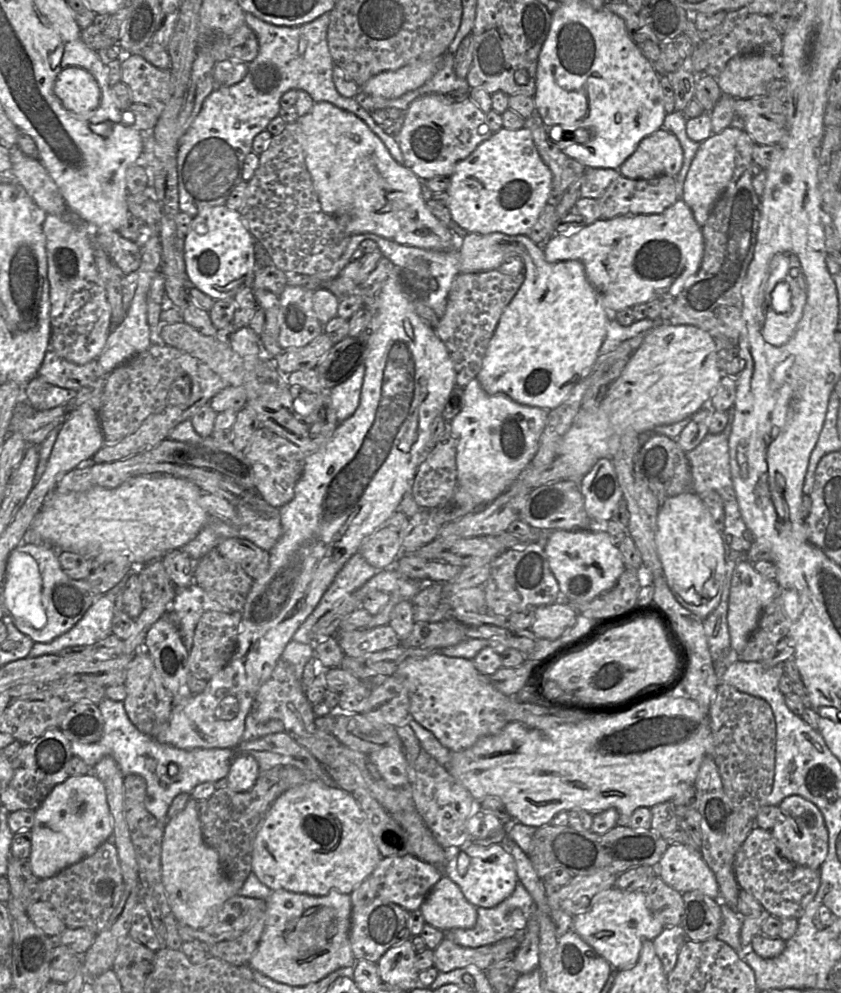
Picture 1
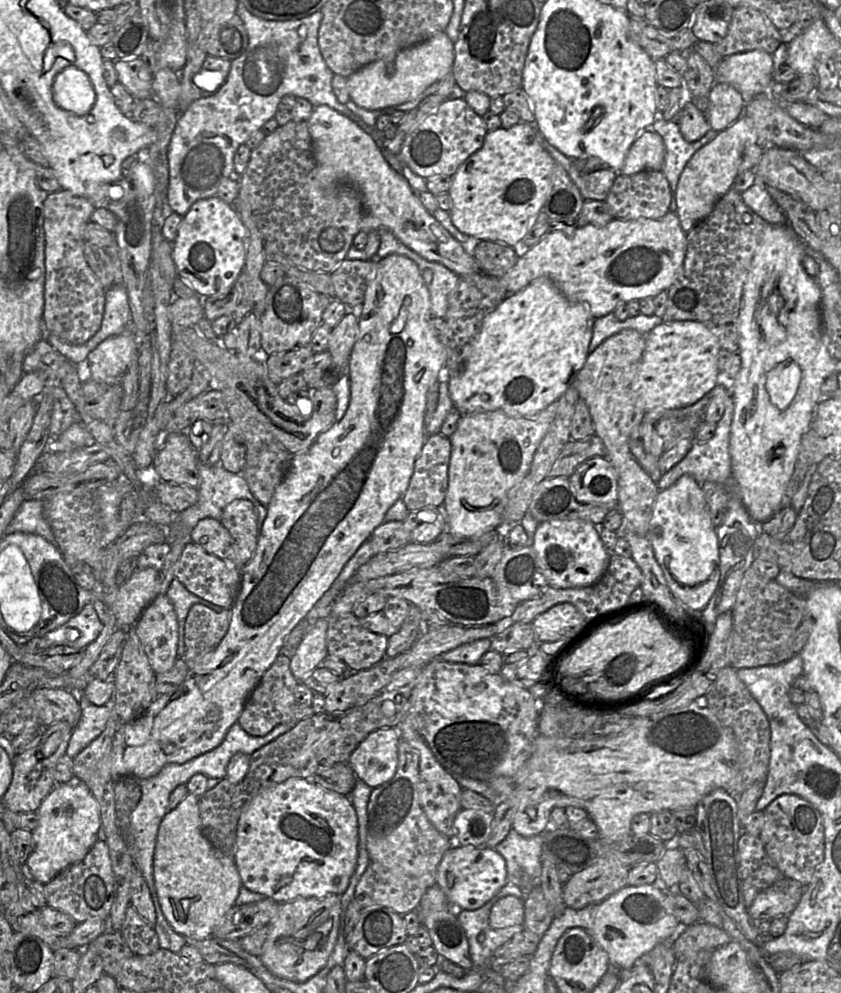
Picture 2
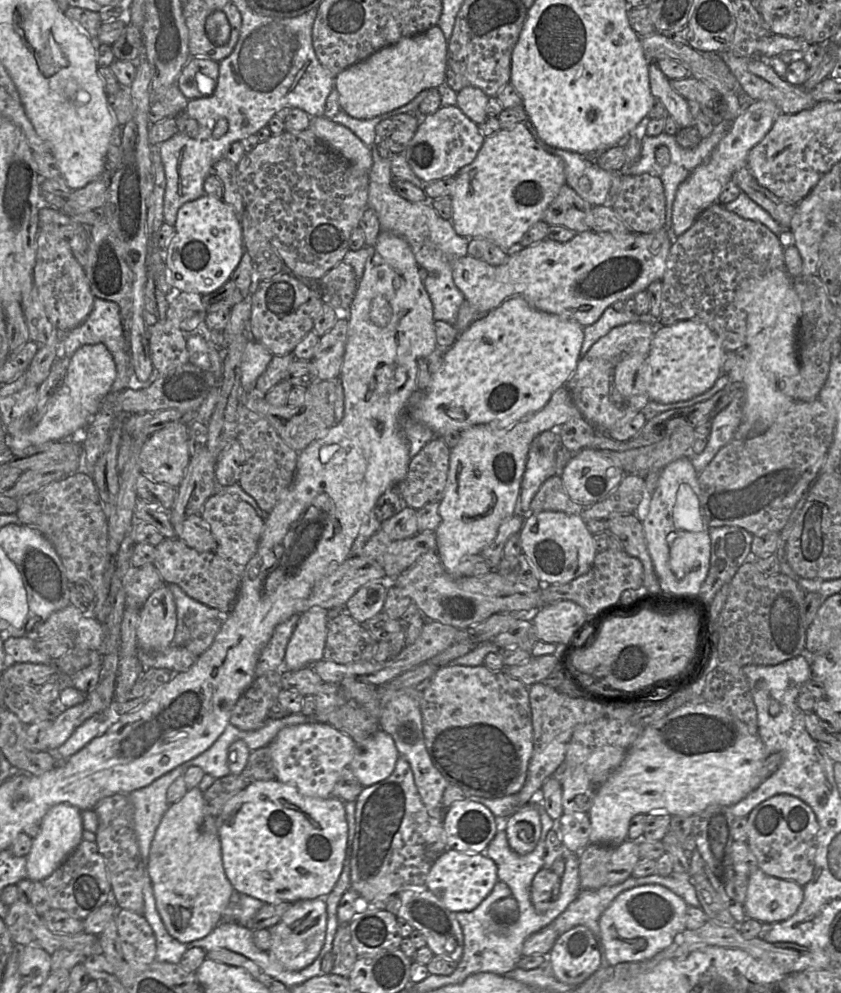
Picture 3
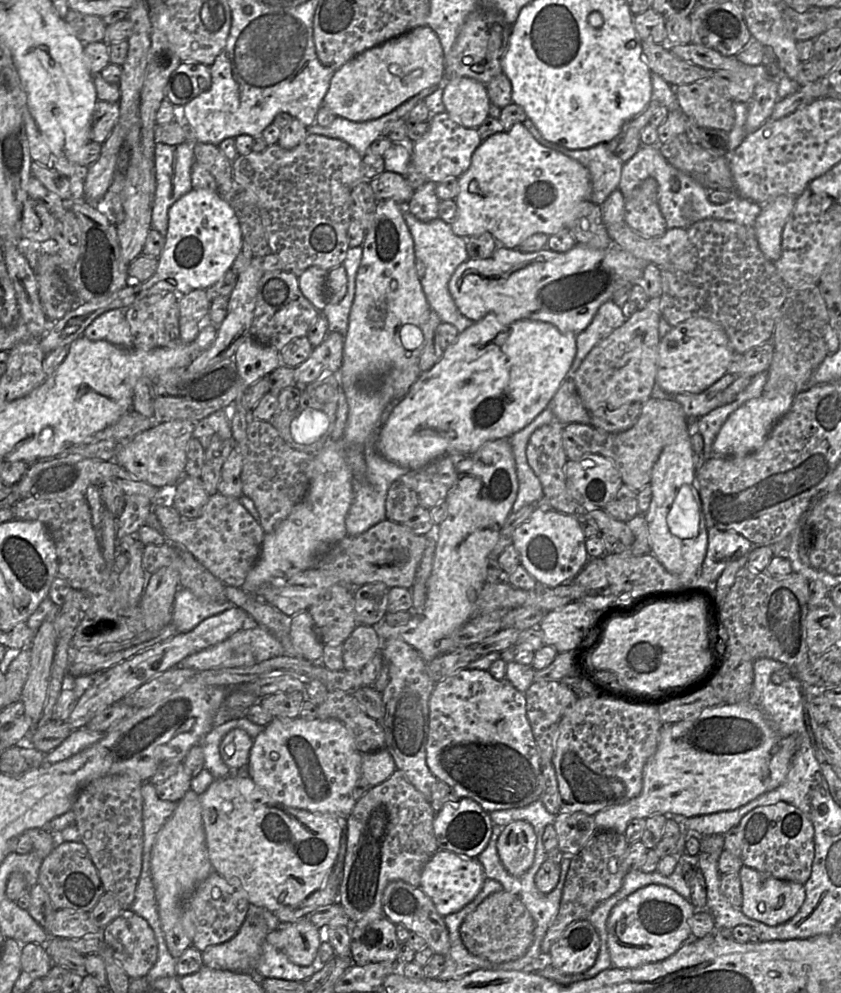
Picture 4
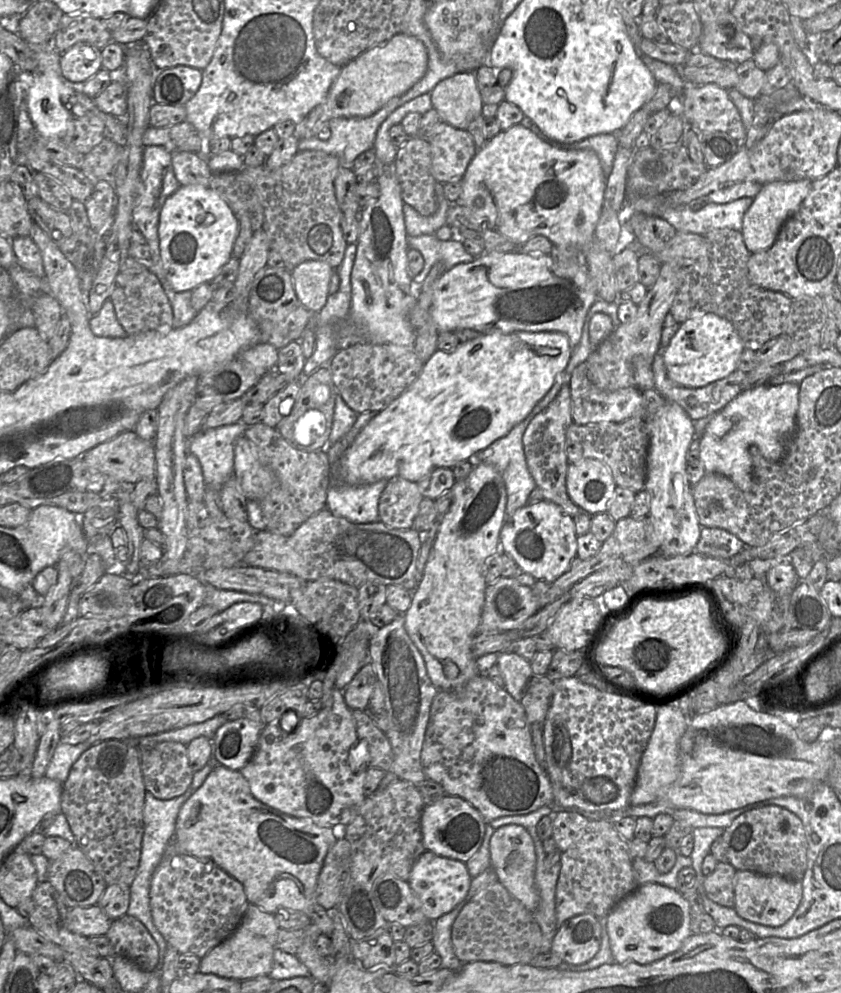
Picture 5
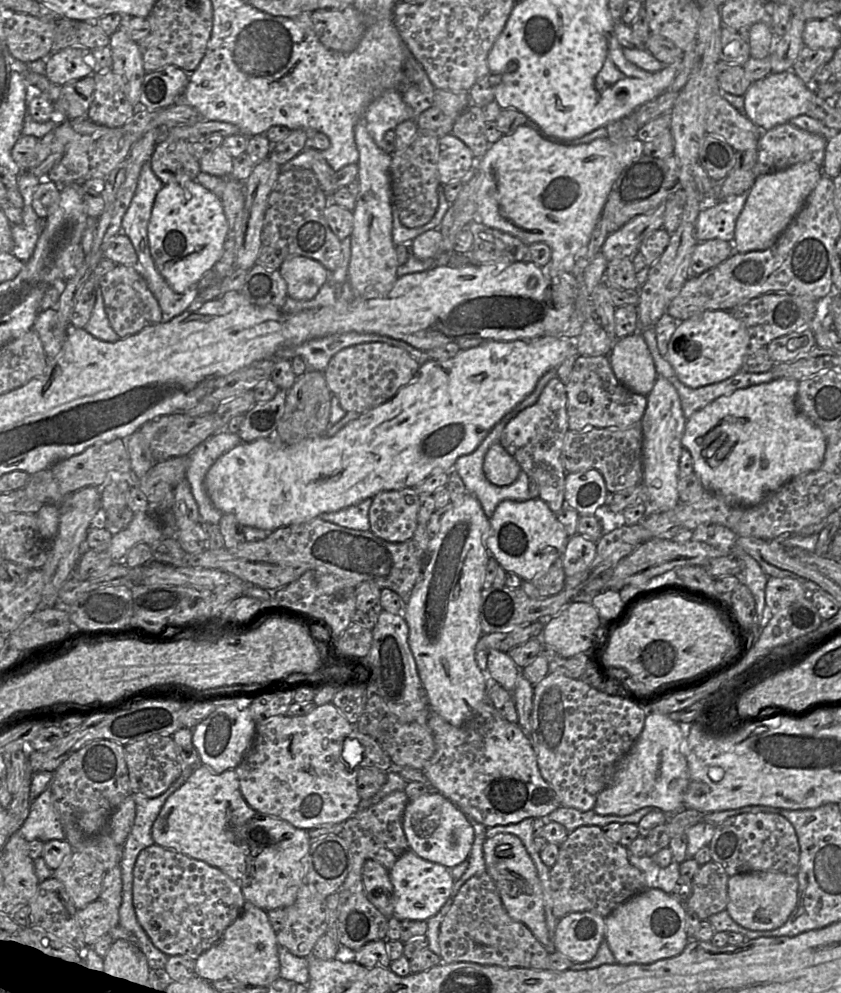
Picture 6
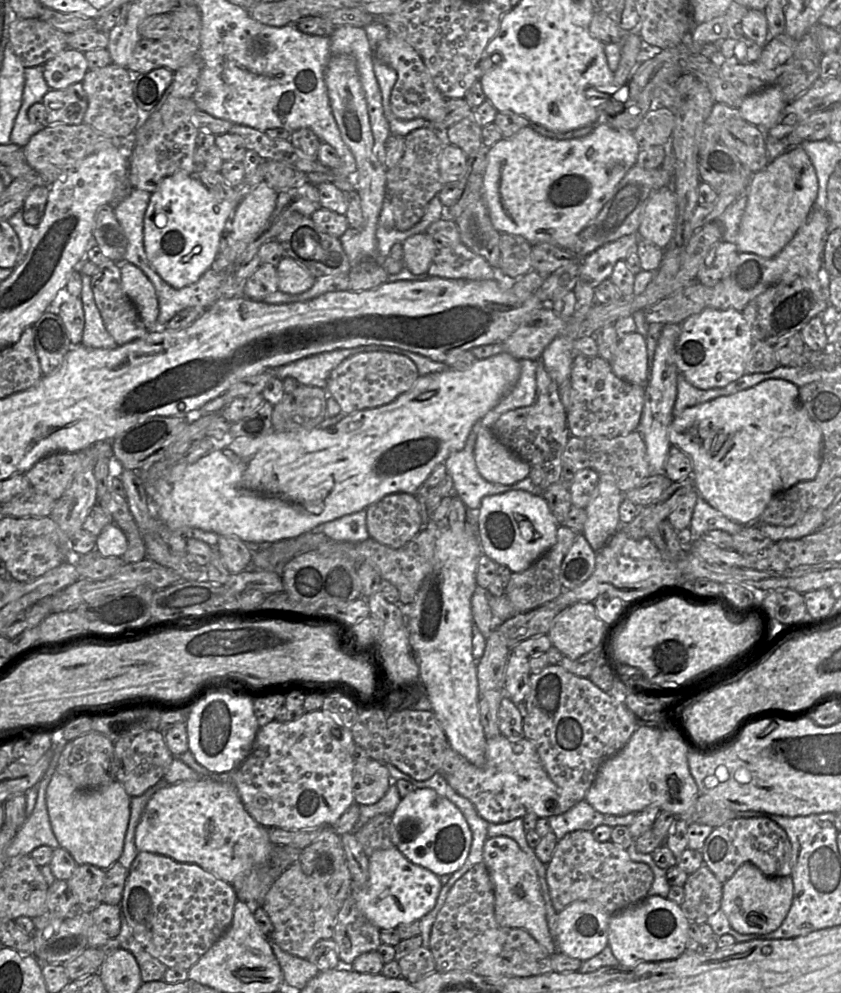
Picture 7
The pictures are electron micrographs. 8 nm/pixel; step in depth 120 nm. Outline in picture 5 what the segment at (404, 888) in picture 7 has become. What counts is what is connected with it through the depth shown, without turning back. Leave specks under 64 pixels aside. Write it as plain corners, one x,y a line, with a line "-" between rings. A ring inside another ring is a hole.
425,851
413,864
407,882
420,902
422,913
428,920
435,921
454,909
467,896
471,880
464,862

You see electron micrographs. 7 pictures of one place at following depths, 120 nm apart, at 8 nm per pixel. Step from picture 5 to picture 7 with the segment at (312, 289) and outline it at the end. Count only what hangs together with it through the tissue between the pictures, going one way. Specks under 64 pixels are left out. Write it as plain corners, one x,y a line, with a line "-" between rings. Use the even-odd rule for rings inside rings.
284,256
276,267
278,289
287,294
300,294
310,289
315,277
291,257

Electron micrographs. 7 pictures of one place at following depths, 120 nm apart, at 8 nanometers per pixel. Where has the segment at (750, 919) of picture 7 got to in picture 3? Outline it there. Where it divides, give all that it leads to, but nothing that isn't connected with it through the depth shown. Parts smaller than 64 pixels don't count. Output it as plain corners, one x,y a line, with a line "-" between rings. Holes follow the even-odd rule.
757,869
748,876
747,896
743,906
748,918
772,924
791,917
802,903
803,896
803,887
795,881
769,876

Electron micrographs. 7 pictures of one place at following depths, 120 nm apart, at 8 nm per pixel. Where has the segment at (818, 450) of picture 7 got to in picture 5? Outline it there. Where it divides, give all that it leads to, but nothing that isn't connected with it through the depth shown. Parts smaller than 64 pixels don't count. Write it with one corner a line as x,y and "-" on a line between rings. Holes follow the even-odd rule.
782,383
779,385
767,385
763,384
760,386
747,388
738,394
734,399
732,399
726,406
724,406
720,411
712,415
711,420
706,425
704,432
698,437
699,439
699,459
703,462
706,473
719,473
728,477
740,490
744,492
750,492
754,489
754,483
756,480
756,471
754,463
754,451
757,450
759,454
765,458
770,463
779,462
784,454
787,447
787,442
796,429
796,413
798,411
799,404
799,385
795,383

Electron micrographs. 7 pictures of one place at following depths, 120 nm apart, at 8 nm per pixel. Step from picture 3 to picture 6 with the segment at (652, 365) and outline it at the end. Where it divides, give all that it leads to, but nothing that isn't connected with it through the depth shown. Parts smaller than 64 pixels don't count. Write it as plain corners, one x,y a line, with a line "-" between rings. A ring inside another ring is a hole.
707,310
680,322
664,358
681,383
696,389
719,383
740,372
749,347
749,336
741,321
726,310

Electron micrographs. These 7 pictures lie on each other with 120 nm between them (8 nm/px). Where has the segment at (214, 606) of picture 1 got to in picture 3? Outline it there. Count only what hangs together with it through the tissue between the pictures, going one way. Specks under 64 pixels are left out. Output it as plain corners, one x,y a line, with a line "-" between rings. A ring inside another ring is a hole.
170,583
168,587
172,592
177,609
177,626
173,639
174,645
185,646
192,627
223,615
220,610
207,606
190,597
179,585

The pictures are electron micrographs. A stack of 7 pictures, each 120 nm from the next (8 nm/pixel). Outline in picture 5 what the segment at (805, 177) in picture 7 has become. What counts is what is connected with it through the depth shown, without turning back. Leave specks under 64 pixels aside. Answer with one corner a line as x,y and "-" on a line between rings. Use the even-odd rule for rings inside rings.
774,181
765,184
753,198
751,206
743,216
741,233
744,243
751,253
761,252
771,247
783,223
797,210
808,195
812,181

